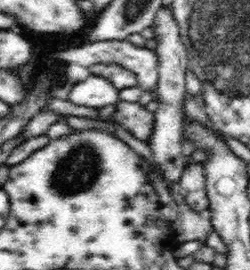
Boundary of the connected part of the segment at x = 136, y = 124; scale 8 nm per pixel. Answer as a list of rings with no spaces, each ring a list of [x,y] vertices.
[[[118,100],[115,104],[114,119],[120,123],[135,139],[147,142],[153,133],[154,115],[139,102],[131,103]]]

